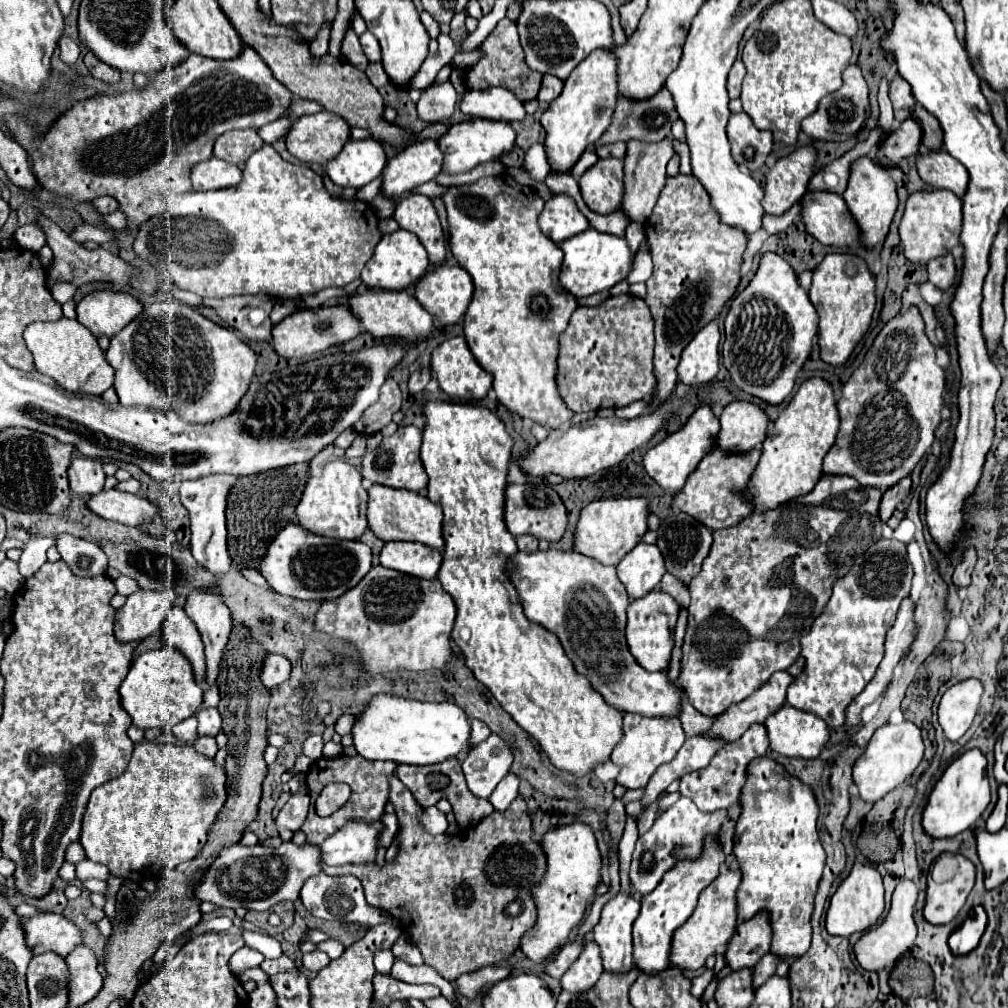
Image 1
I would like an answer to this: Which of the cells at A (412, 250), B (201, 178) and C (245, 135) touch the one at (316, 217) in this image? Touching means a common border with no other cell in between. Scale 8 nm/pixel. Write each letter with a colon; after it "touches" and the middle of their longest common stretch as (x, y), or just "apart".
A: touches (371, 256)
B: touches (220, 188)
C: touches (254, 152)

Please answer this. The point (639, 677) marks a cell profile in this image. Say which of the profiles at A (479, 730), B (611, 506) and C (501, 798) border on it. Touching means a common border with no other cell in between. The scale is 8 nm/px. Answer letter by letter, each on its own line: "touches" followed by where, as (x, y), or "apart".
A: apart
B: touches (593, 558)
C: apart

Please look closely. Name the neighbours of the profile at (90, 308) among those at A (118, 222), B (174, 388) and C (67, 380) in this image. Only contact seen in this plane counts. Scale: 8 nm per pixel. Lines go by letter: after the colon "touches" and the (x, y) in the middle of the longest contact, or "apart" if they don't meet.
A: apart
B: touches (127, 324)
C: touches (86, 327)

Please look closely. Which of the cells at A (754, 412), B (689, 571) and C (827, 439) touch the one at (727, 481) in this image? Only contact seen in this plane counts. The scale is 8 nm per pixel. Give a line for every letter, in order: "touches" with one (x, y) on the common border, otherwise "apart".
A: touches (736, 452)
B: touches (697, 520)
C: touches (748, 483)

